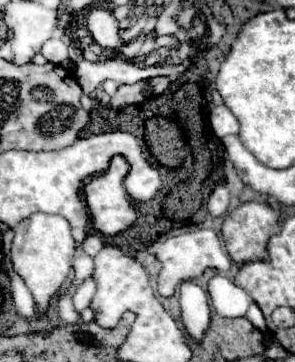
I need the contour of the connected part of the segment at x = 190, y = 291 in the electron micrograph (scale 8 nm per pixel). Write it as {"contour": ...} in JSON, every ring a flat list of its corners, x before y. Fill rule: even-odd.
{"contour":[[183,282,179,302,181,302,181,320,187,334,195,342,201,342,211,322,211,306,207,290,203,290,193,282]]}

